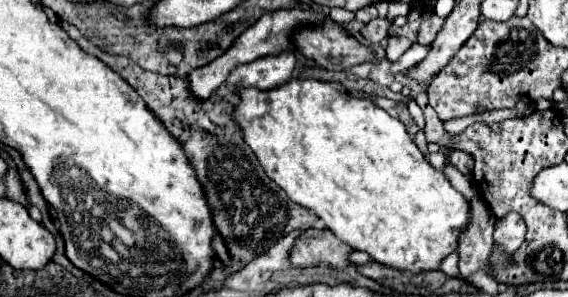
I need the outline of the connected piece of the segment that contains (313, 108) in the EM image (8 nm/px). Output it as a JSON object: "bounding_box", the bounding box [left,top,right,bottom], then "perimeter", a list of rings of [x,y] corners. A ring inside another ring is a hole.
{"bounding_box":[234,80,472,274],"perimeter":[[[290,80],[284,86],[268,90],[268,92],[260,92],[256,88],[246,88],[246,90],[240,90],[240,98],[242,100],[236,106],[236,110],[234,110],[236,112],[234,120],[240,124],[246,144],[254,150],[254,154],[260,160],[262,168],[266,170],[266,174],[288,194],[288,198],[292,198],[292,202],[312,210],[318,218],[322,218],[324,224],[328,226],[328,230],[332,230],[334,236],[338,236],[350,248],[366,252],[378,264],[384,264],[388,268],[396,268],[396,270],[402,270],[402,272],[410,272],[410,274],[440,270],[440,262],[448,254],[458,250],[458,240],[460,240],[462,232],[468,228],[468,222],[472,220],[470,202],[466,198],[462,198],[462,194],[458,190],[452,188],[452,184],[448,182],[444,172],[432,168],[426,162],[426,158],[422,156],[418,146],[412,142],[412,136],[406,132],[404,124],[400,120],[392,118],[386,110],[378,108],[370,100],[350,98],[346,94],[346,90],[342,88],[342,84],[338,84],[338,82],[318,82],[318,80]]]}

